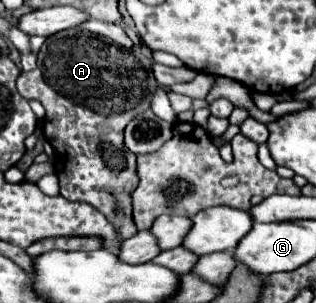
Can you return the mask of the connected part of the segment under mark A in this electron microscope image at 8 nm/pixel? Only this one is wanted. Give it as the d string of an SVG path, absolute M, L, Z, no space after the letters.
M67 29L45 39L39 51L37 67L29 73L19 75L17 91L21 93L21 97L35 99L45 107L43 135L57 151L55 173L59 177L61 195L69 201L85 201L93 205L115 225L119 237L133 237L137 229L131 217L131 193L135 191L139 179L135 173L135 155L129 153L123 145L123 129L133 117L151 107L151 99L157 91L157 81L153 77L153 61L141 51L139 45L125 49L109 37L85 29Z

